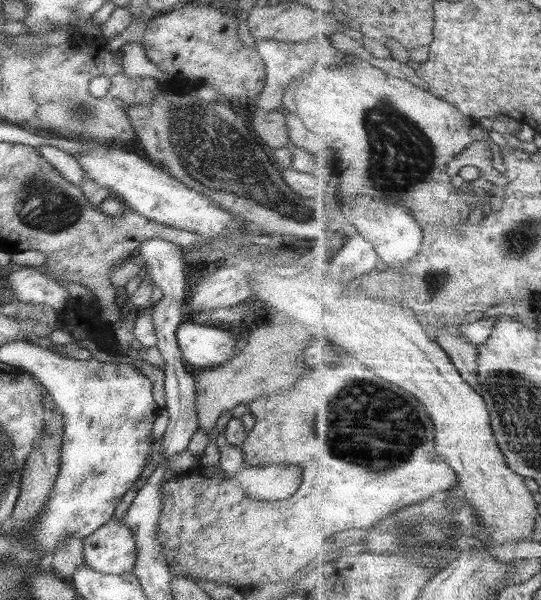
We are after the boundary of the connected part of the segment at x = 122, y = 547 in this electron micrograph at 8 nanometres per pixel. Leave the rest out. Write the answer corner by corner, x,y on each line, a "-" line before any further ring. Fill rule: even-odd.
112,517
82,539
82,554
91,571
105,575
129,573
136,558
132,531
121,519

